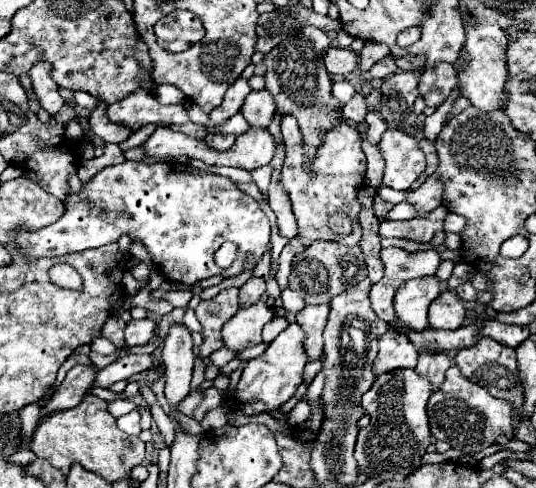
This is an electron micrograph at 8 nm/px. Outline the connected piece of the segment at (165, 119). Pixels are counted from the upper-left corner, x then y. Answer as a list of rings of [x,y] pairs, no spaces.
[[[137,89],[129,97],[109,105],[107,115],[115,123],[125,123],[139,129],[147,123],[187,123],[189,115],[183,105],[161,105],[147,89]]]

